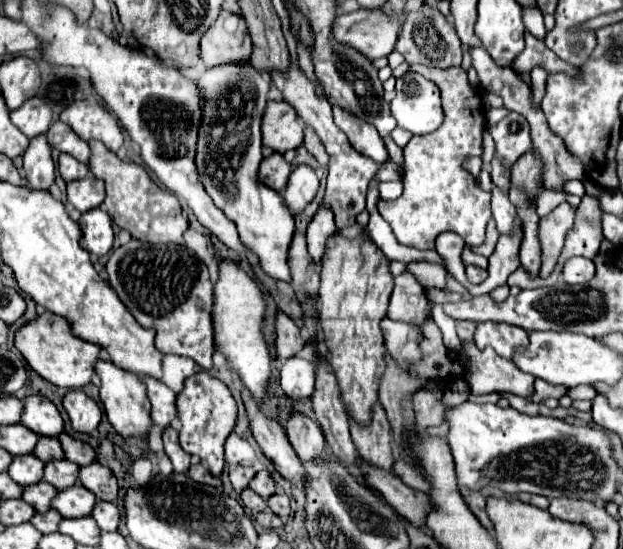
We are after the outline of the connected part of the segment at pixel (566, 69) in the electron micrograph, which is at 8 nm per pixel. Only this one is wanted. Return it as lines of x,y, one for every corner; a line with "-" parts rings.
531,33
525,35
525,49
523,53
513,61
513,69
517,73
529,73
535,65
543,65
547,73
565,73
569,77
579,77
581,71
579,67
569,65
567,61
559,59
557,55
553,55
553,51
549,51
545,47
543,41
535,39

